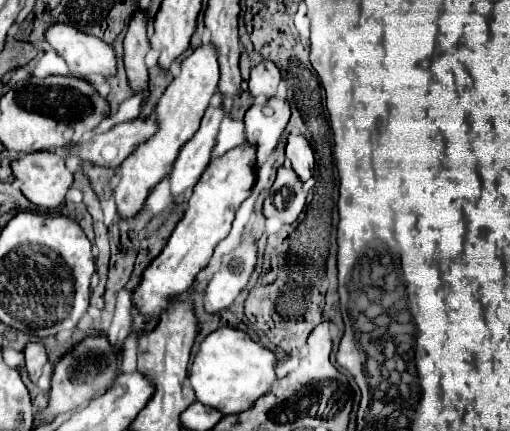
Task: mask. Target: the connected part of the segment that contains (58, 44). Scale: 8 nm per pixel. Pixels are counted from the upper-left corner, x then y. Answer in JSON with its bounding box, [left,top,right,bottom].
[46,24,116,76]

